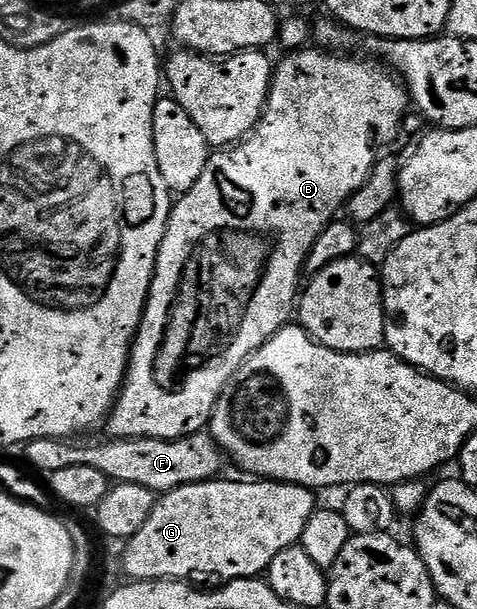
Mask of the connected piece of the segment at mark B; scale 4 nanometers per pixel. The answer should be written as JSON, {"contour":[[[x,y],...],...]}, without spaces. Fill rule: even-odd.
{"contour":[[[304,49],[291,54],[288,54],[287,59],[278,60],[277,66],[274,68],[271,77],[271,91],[267,95],[267,104],[263,110],[263,116],[259,118],[259,123],[254,129],[247,135],[246,139],[239,140],[238,143],[226,148],[219,149],[214,152],[208,158],[207,164],[205,165],[205,173],[201,173],[201,177],[197,177],[197,185],[193,185],[193,189],[182,192],[178,196],[177,202],[171,208],[171,219],[167,222],[167,232],[165,237],[161,241],[159,246],[159,252],[157,253],[157,261],[155,262],[155,272],[153,273],[153,281],[151,282],[151,288],[149,289],[149,297],[147,298],[147,308],[143,311],[143,319],[139,322],[139,330],[135,332],[135,342],[131,345],[131,360],[127,362],[127,378],[123,384],[122,389],[119,391],[119,397],[115,401],[115,406],[112,407],[110,415],[105,420],[105,428],[112,440],[117,439],[181,439],[184,435],[197,435],[200,434],[210,424],[211,415],[215,411],[217,401],[221,397],[221,393],[226,387],[231,384],[232,379],[239,374],[239,370],[243,368],[243,363],[247,358],[253,354],[257,349],[261,349],[261,345],[265,345],[278,333],[280,329],[288,326],[290,317],[292,318],[293,312],[297,307],[297,296],[301,291],[301,283],[299,287],[299,274],[305,271],[305,264],[309,253],[313,249],[313,245],[319,240],[319,234],[324,231],[330,223],[336,218],[335,215],[338,211],[342,212],[346,208],[347,200],[351,198],[351,195],[355,191],[361,189],[361,185],[365,185],[365,181],[371,176],[371,170],[375,167],[377,162],[377,154],[375,150],[378,149],[379,143],[387,143],[395,134],[399,131],[399,122],[403,119],[403,114],[406,113],[407,107],[409,111],[409,96],[407,88],[400,76],[396,74],[394,70],[386,62],[375,60],[371,57],[362,57],[363,59],[355,58],[349,53],[332,53],[326,49]]]}

